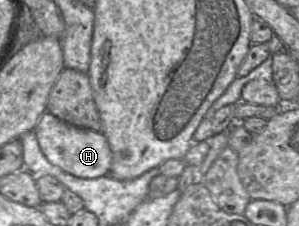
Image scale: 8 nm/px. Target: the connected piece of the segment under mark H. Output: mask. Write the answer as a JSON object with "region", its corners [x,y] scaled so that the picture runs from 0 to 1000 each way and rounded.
{"region":[[[164,491],[140,504],[110,580],[157,708],[211,757],[288,792],[365,770],[375,673],[341,584],[244,558],[201,531]]]}

